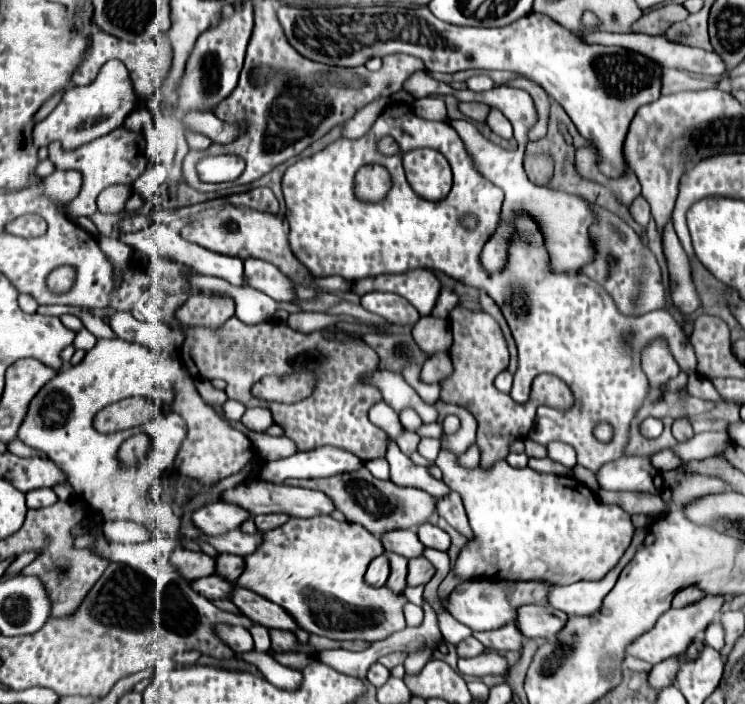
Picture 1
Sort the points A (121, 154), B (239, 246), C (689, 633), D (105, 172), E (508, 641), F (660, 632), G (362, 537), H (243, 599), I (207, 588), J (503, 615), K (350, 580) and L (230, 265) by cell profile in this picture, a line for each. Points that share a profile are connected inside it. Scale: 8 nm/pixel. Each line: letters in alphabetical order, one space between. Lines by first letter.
A D
B
C F
E
G K
H
I
J
L

